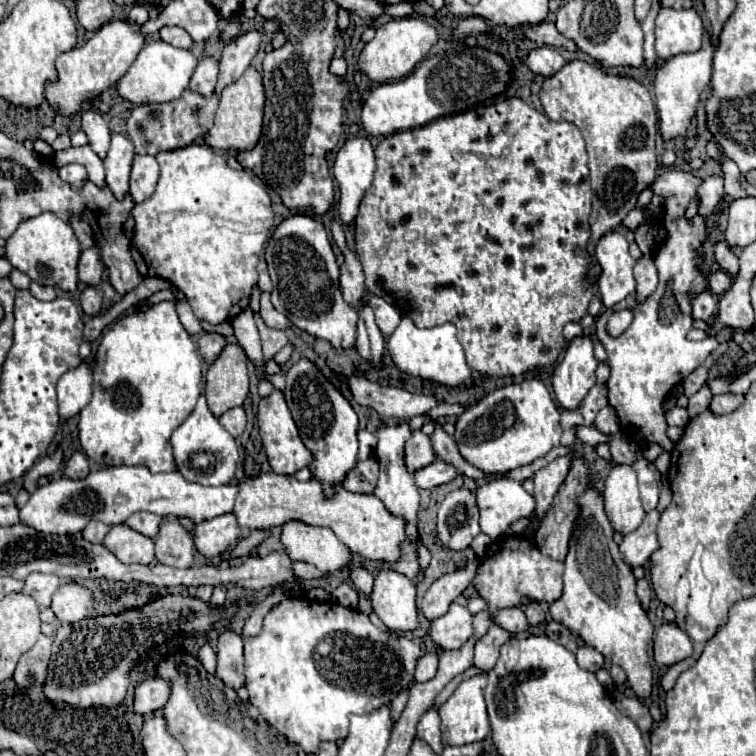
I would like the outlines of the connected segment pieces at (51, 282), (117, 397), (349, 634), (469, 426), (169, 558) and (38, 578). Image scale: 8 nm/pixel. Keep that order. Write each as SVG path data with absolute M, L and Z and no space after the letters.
M45 212L37 218L29 218L21 222L17 232L7 240L5 250L7 250L7 260L13 264L13 268L25 272L33 282L61 288L65 292L77 290L79 286L77 262L81 256L81 246L73 228L59 216Z
M161 302L161 304L155 304L155 306L147 308L145 312L135 312L131 316L123 316L121 320L117 320L103 334L95 358L97 358L97 366L93 370L93 398L81 410L79 424L77 424L77 428L79 428L79 442L81 442L81 448L85 450L85 454L91 460L95 460L97 464L103 464L103 466L121 466L121 464L125 464L125 466L149 466L149 470L153 470L155 474L157 472L175 472L177 466L175 466L173 450L171 450L171 434L193 412L193 406L197 404L197 398L201 394L201 360L199 360L199 354L197 354L197 348L195 348L191 336L187 334L187 330L179 322L179 316L177 316L177 310L175 310L175 302Z
M289 596L275 606L265 616L261 632L253 638L245 638L243 644L249 702L273 728L307 754L317 754L319 744L325 740L335 742L347 738L351 714L369 714L369 710L391 702L401 688L409 688L415 662L421 656L413 640L381 632L371 624L369 616L359 610L341 606L339 602L313 602L303 596Z
M523 380L521 384L511 384L495 390L493 394L481 398L475 406L467 408L455 424L455 442L461 450L461 456L475 468L489 474L507 474L519 466L531 464L533 460L545 456L553 446L559 444L559 438L563 434L559 418L561 412L555 406L545 384L541 380Z
M165 518L155 540L155 558L165 566L191 568L193 554L195 546L189 532L175 518Z
M33 572L23 586L23 594L29 594L37 600L39 608L47 608L51 606L51 596L55 594L55 590L59 588L59 578L55 574L41 574L41 572Z

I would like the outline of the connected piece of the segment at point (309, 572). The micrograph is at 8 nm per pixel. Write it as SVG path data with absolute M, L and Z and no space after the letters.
M295 562L295 564L291 564L291 570L303 582L305 580L313 580L313 578L321 578L321 572L315 566L307 564L307 562Z

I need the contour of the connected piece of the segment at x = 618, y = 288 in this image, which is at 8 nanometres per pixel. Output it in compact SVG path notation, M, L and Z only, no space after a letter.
M609 232L597 242L597 258L603 268L599 292L605 308L619 304L627 294L635 292L635 260L629 256L627 248L629 244L619 232Z

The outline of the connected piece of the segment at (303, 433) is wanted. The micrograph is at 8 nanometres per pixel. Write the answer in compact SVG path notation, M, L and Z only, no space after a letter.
M309 360L295 362L287 378L285 400L291 410L291 416L299 428L299 436L313 460L309 470L317 482L323 486L323 496L333 496L335 486L343 482L347 472L357 464L357 414L343 394L317 370Z

